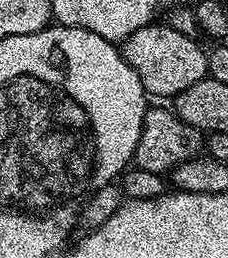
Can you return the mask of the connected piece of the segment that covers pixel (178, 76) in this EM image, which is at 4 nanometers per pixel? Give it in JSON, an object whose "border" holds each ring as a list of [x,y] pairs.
{"border":[[[155,21],[136,29],[136,33],[121,40],[120,50],[128,65],[136,69],[147,96],[173,97],[182,95],[188,85],[196,85],[196,81],[207,78],[210,60],[207,48],[202,48],[200,43],[197,38],[176,33],[176,29],[172,29],[165,22]]]}

